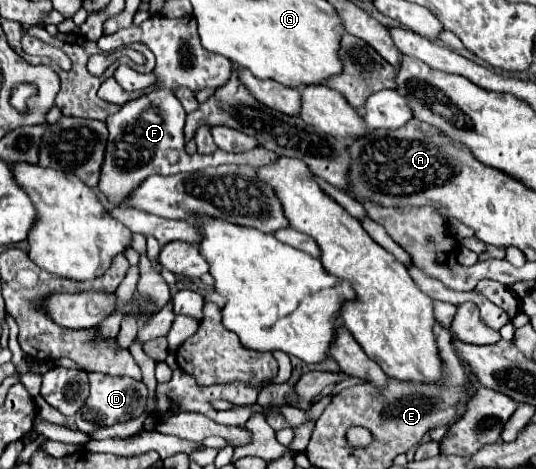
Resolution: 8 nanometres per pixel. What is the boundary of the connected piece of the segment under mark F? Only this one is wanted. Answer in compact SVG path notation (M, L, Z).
M150 16L140 26L130 26L124 30L118 30L116 34L102 36L98 40L98 48L107 52L123 46L123 42L142 42L146 44L152 54L156 56L154 66L154 90L148 94L142 94L134 100L128 100L120 106L116 114L112 114L106 120L108 126L108 146L106 146L106 158L102 166L100 176L100 192L110 198L112 206L122 206L122 198L142 182L142 178L150 174L178 174L178 172L198 172L210 166L224 166L224 164L248 164L248 166L264 166L266 162L272 162L276 154L268 152L262 146L256 146L248 152L232 154L224 150L216 150L210 156L192 154L188 156L184 152L184 118L186 112L180 106L180 100L176 98L178 88L190 88L192 92L200 92L204 88L218 88L224 86L226 80L232 74L232 62L228 58L222 58L218 54L210 54L208 50L202 50L202 44L198 42L196 22L192 16L170 20L166 16Z

